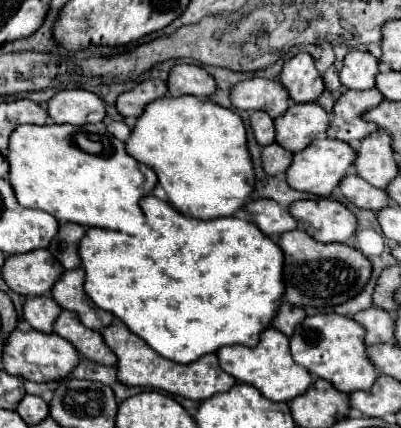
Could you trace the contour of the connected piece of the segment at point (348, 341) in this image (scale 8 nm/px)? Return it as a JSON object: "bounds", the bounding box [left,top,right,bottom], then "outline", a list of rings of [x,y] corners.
{"bounds":[290,313,378,393],"outline":[[[318,313],[306,317],[290,339],[290,351],[296,363],[304,365],[312,375],[332,381],[334,387],[344,393],[372,387],[374,379],[378,379],[378,371],[374,371],[374,365],[370,359],[366,359],[364,327],[352,317],[338,313]]]}

